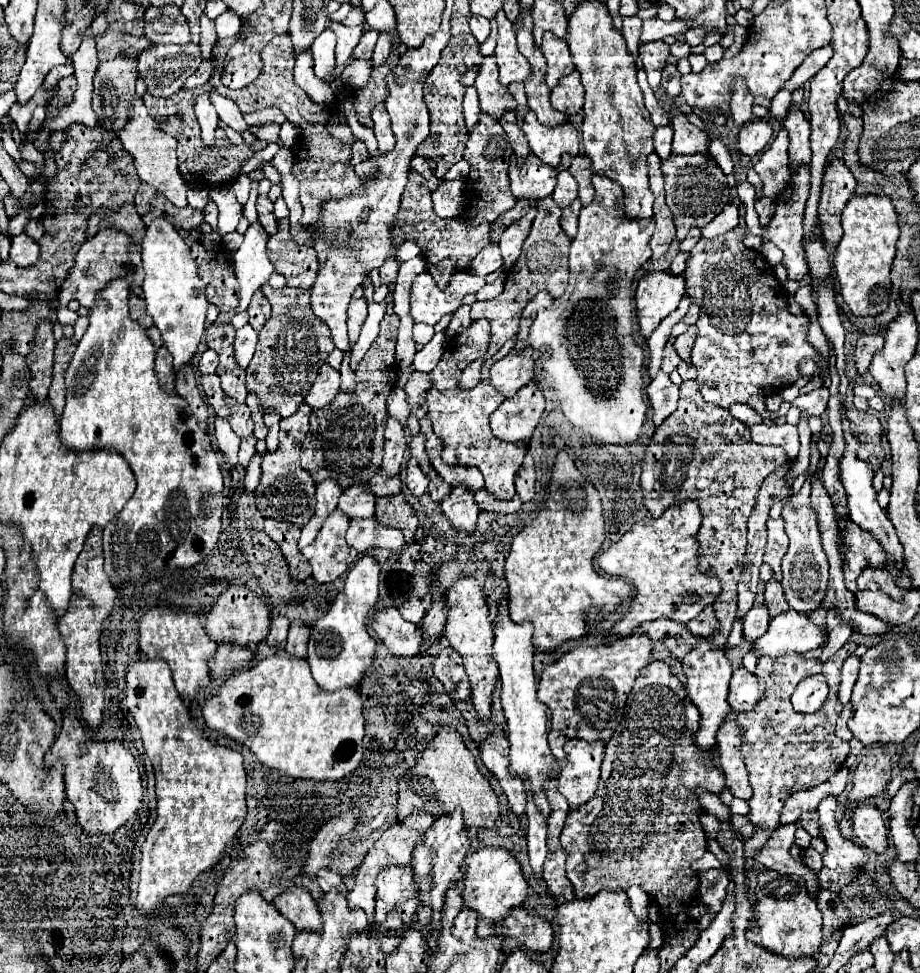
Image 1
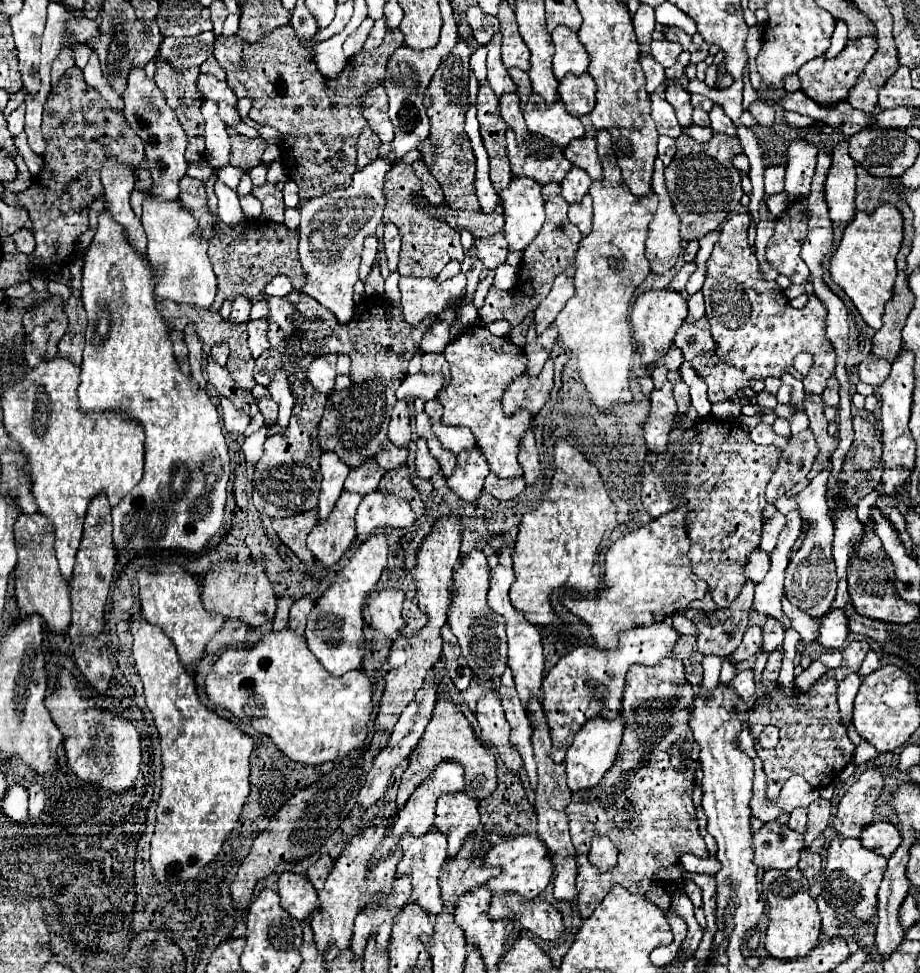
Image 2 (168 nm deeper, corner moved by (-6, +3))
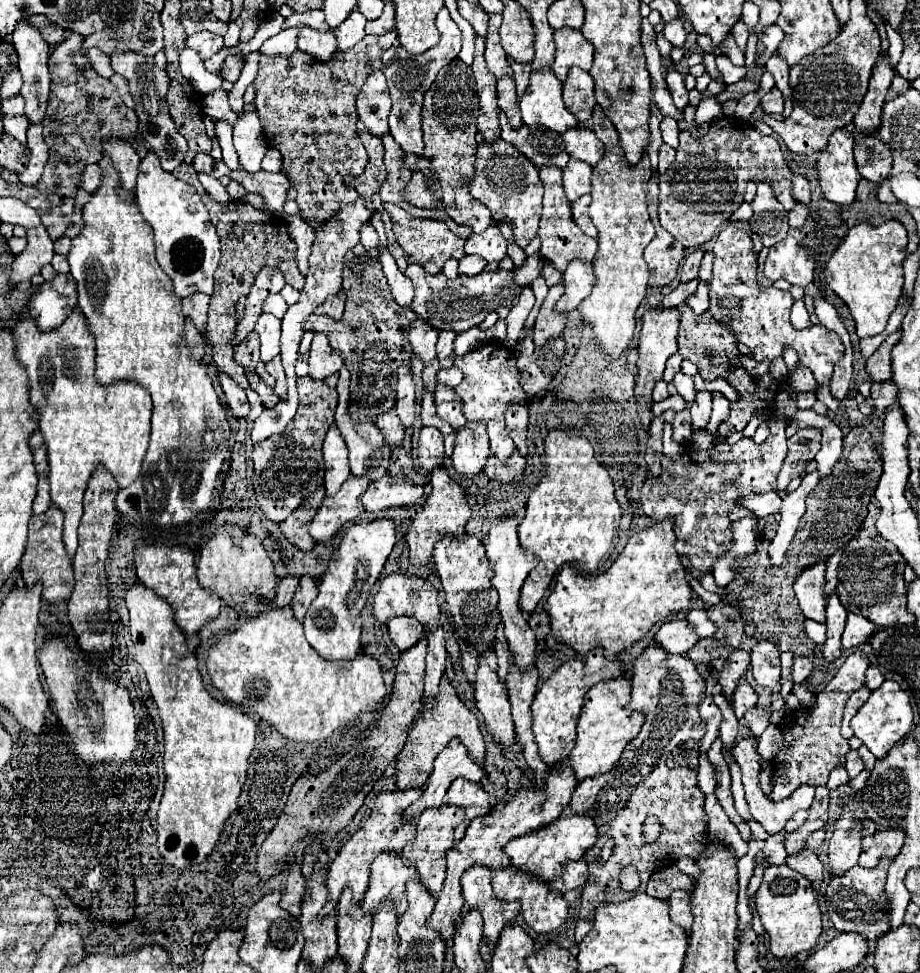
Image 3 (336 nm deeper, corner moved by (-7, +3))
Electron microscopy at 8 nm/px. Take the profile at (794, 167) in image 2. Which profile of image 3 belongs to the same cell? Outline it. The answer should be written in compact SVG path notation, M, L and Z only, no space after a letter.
M795 175L793 177L793 199L799 203L809 203L811 201L811 191L809 191L809 181L805 175Z

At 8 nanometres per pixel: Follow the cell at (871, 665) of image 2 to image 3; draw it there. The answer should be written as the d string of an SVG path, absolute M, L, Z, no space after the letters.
M869 665L869 669L867 669L867 673L865 673L865 685L869 687L869 689L877 689L881 683L883 683L883 675L881 675L881 671L875 667L875 665Z

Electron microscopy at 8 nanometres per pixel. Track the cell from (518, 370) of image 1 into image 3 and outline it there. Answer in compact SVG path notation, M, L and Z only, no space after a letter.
M561 283L549 289L549 293L547 293L543 305L541 305L541 311L537 315L537 321L535 321L535 327L533 327L533 341L535 341L537 347L543 347L547 341L557 339L565 329L567 317L557 315L553 311L559 297L561 297Z

